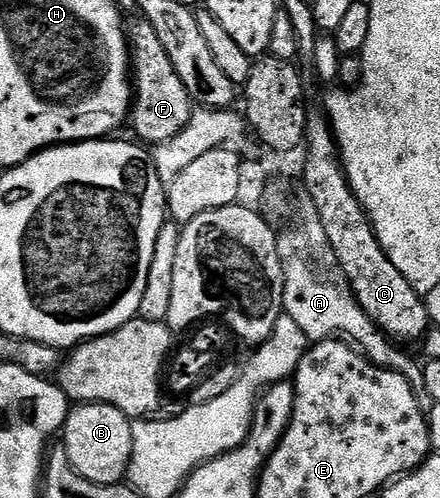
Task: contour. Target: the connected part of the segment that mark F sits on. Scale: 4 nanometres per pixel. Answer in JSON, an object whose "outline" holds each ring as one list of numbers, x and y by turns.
{"outline":[[142,17,136,20,135,24,127,27,133,68,133,106,129,127,135,130,134,138,140,144,154,145,177,137,188,127,193,100,181,77,177,77,177,69,173,69,173,61,169,61,169,53,165,53,165,45,161,45,153,25,149,25]]}

